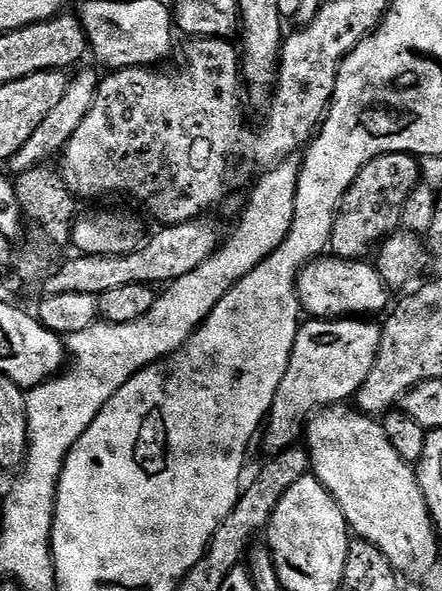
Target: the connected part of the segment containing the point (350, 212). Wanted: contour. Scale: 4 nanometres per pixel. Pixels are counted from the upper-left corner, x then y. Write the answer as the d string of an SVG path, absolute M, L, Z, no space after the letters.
M384 154L370 160L343 196L341 213L337 215L331 232L329 250L339 258L368 259L389 235L398 233L407 198L422 182L423 166L414 155Z

